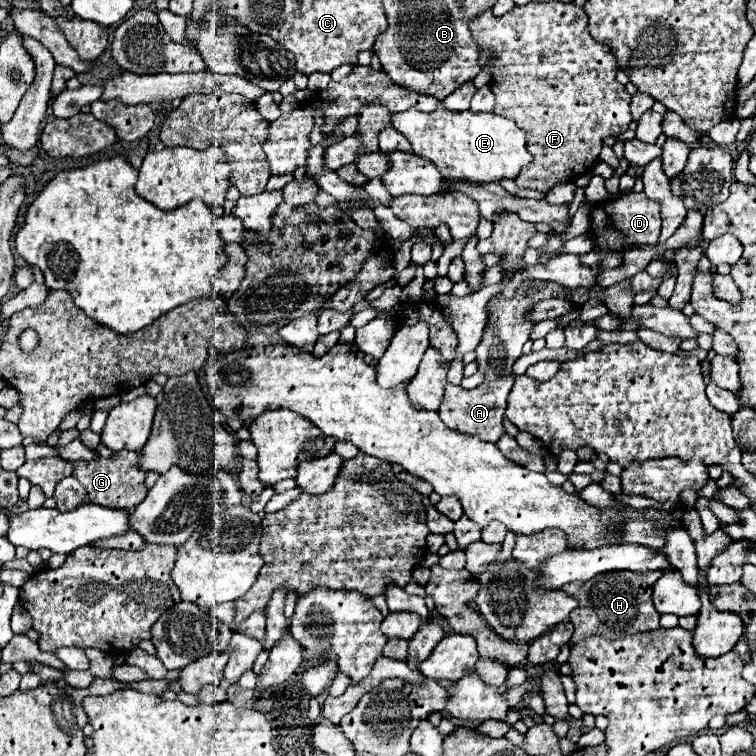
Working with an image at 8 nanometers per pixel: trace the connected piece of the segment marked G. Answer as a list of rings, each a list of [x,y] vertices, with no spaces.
[[[130,450],[118,452],[116,458],[98,456],[92,462],[82,462],[82,460],[74,462],[72,476],[64,478],[54,490],[54,500],[58,504],[58,510],[66,512],[66,510],[78,508],[80,504],[100,504],[106,508],[130,512],[132,508],[136,508],[136,504],[140,504],[140,500],[148,492],[148,488],[144,486],[146,472],[138,468],[138,462],[140,462],[140,454]]]

